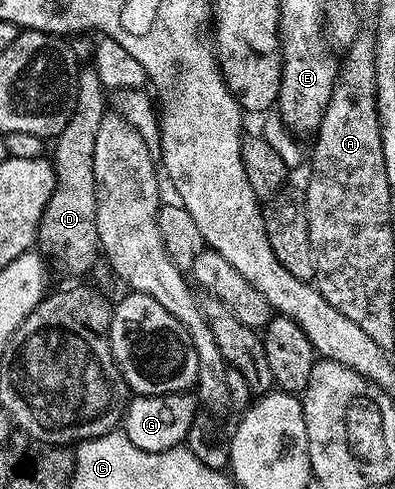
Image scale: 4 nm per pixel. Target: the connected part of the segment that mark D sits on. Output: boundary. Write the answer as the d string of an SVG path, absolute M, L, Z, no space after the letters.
M82 69L77 75L77 99L71 112L71 120L67 120L63 132L57 135L51 146L51 161L57 179L55 192L51 192L51 200L47 200L47 208L37 229L37 242L46 255L54 254L57 258L65 258L65 270L69 274L85 274L96 264L97 258L99 262L93 157L95 136L107 112L105 95L107 90L102 86L95 70Z

